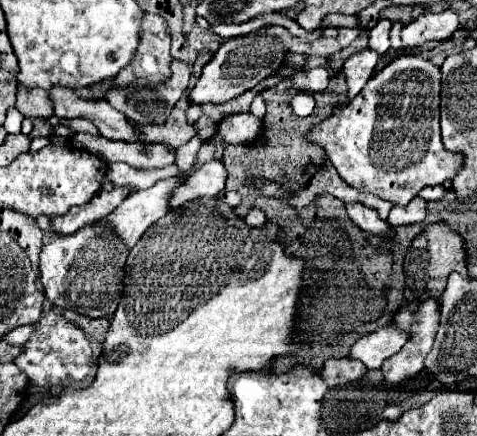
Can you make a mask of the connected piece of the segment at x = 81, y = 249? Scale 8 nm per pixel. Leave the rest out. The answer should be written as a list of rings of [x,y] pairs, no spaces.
[[[86,225],[72,235],[48,241],[40,253],[40,281],[46,299],[60,309],[72,309],[86,317],[112,317],[122,295],[124,263],[128,249],[102,225]]]

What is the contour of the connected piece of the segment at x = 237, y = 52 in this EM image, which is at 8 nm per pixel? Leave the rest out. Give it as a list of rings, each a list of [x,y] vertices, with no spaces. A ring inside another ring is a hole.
[[[248,33],[242,37],[228,39],[220,45],[220,49],[214,53],[210,63],[204,67],[198,83],[190,91],[192,103],[224,103],[232,97],[242,95],[244,91],[258,85],[262,79],[276,73],[284,61],[288,49],[282,49],[282,41],[276,35],[264,35],[264,33]]]

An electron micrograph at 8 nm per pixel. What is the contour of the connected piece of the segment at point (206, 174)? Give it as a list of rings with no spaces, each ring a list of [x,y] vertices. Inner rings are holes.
[[[208,161],[196,171],[192,171],[172,193],[170,193],[170,207],[180,207],[186,201],[198,197],[214,197],[224,191],[226,183],[226,169],[220,161]]]

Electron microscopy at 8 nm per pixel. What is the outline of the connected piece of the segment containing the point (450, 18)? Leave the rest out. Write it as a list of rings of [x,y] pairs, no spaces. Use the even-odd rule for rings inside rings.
[[[442,11],[442,13],[426,13],[420,15],[416,21],[404,25],[400,31],[404,47],[420,47],[426,41],[448,41],[452,33],[458,29],[454,11]]]

